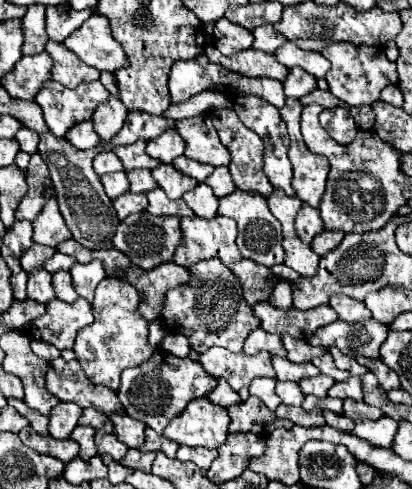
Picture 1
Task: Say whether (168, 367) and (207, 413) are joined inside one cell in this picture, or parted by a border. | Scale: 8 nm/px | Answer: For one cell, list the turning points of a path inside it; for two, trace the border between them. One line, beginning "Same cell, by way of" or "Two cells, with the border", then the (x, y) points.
Two cells, with the border (163, 434), (170, 420), (179, 416), (192, 400), (206, 397)

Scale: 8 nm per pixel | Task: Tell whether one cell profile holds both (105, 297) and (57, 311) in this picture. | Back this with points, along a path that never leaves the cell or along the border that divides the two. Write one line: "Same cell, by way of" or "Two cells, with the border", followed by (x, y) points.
Two cells, with the border (73, 349), (78, 332), (82, 330), (82, 328), (88, 327), (94, 321), (94, 313), (91, 303)

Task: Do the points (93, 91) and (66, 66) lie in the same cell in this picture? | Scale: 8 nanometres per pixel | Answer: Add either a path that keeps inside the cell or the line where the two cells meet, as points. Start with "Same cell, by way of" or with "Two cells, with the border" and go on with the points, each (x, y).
Two cells, with the border (51, 79), (55, 80), (57, 83), (63, 84), (66, 88), (71, 89), (77, 88), (80, 84), (83, 83), (99, 80)

